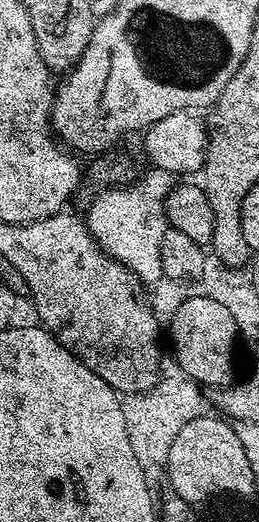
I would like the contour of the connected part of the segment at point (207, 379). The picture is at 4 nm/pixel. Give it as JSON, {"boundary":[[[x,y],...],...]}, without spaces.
{"boundary":[[[197,293],[189,294],[184,299],[174,318],[176,336],[171,340],[171,348],[180,346],[180,352],[174,355],[175,362],[186,361],[188,370],[184,372],[189,380],[201,388],[219,389],[233,382],[232,354],[236,351],[238,334],[235,319],[221,302],[211,300],[208,296]]]}

